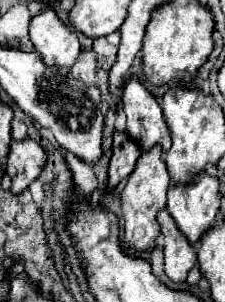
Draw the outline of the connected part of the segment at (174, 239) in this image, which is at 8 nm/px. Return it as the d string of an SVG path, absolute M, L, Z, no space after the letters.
M161 210L157 220L161 224L161 232L163 232L163 240L165 240L165 244L163 244L165 274L173 282L185 282L187 272L197 262L195 248L185 240L185 236L181 236L181 230L173 224L173 218L169 216L169 212Z

